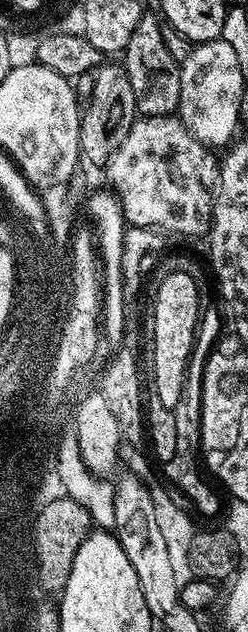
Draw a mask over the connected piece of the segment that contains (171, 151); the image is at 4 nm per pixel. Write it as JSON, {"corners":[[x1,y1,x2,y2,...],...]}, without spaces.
{"corners":[[162,115,139,117,128,132,124,144,120,144,111,158,106,161,104,173,113,192,123,206,123,216,130,226,171,234,202,234,210,228,214,216,214,191,218,185,219,159,214,159,215,151,205,146,188,130,182,119,177,116]]}

